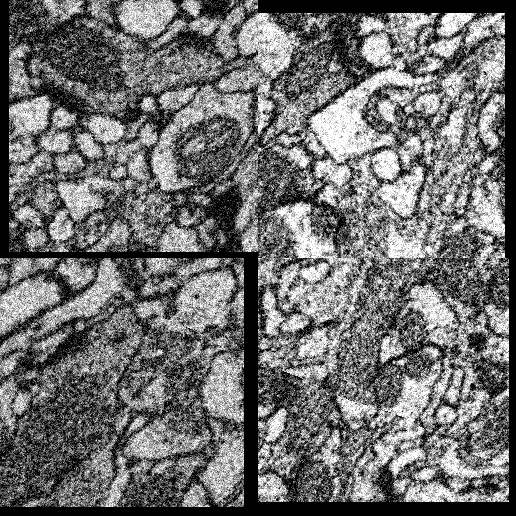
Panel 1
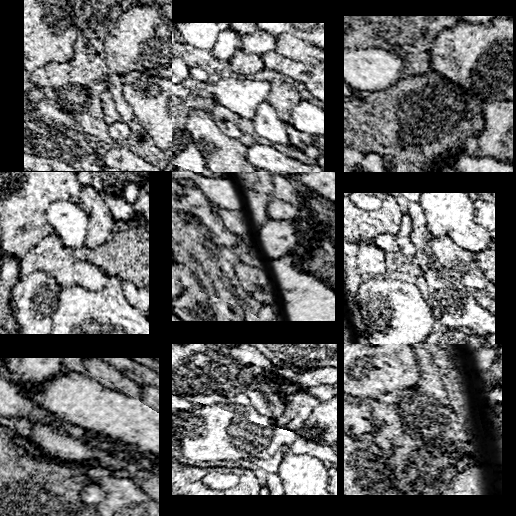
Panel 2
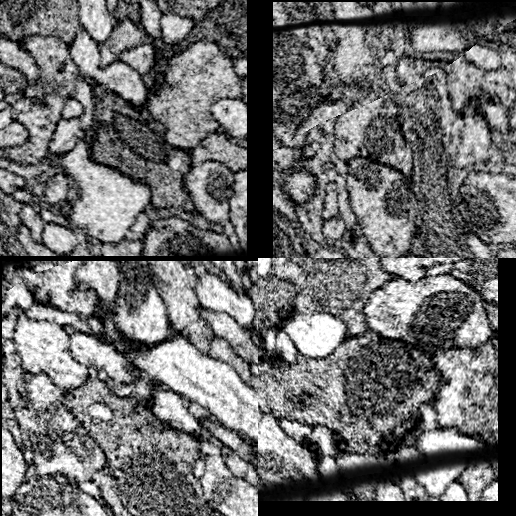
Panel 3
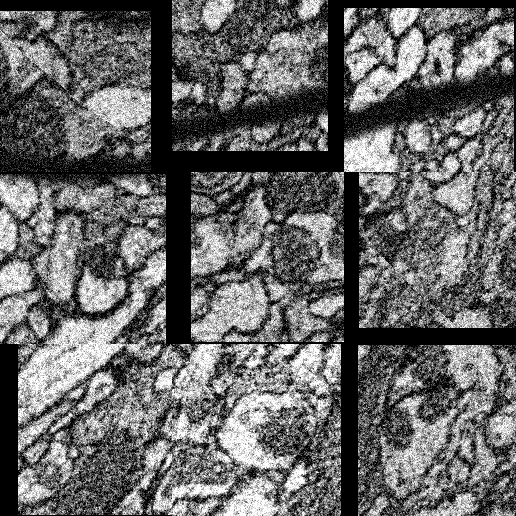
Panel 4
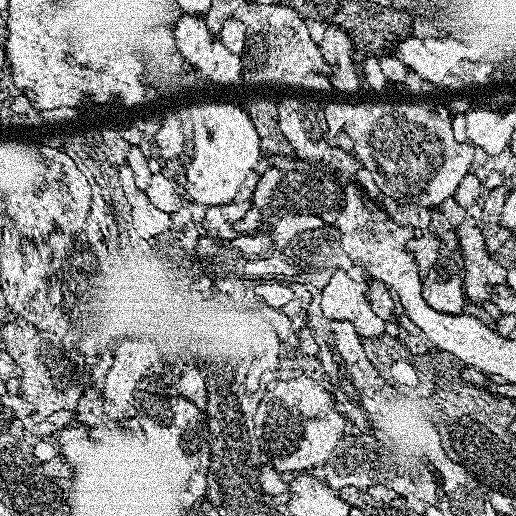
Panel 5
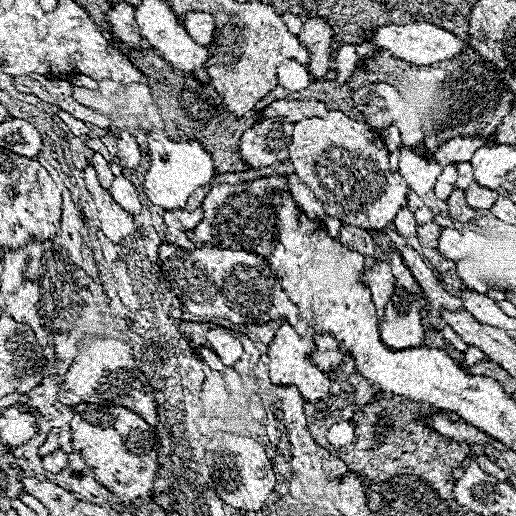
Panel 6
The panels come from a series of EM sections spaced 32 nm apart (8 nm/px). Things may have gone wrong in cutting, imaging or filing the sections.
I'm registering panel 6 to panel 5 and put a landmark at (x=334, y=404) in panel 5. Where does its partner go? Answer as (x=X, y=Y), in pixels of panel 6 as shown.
(x=269, y=463)

